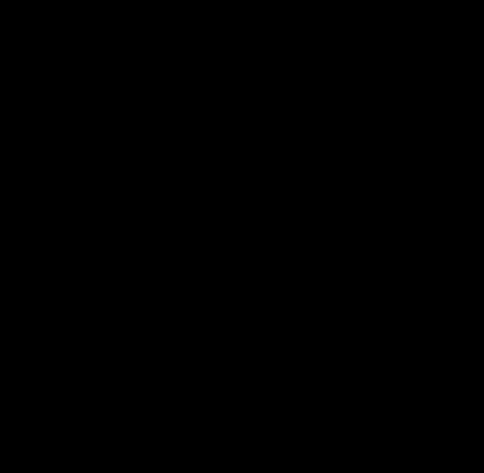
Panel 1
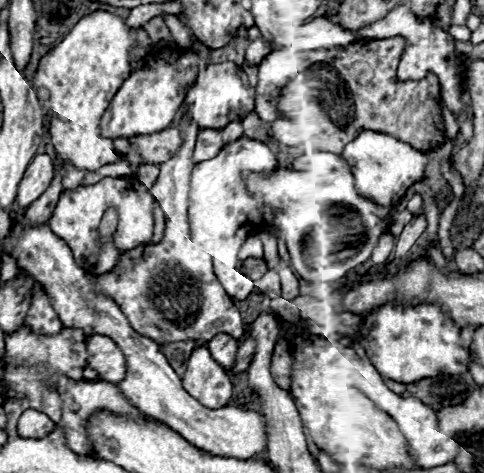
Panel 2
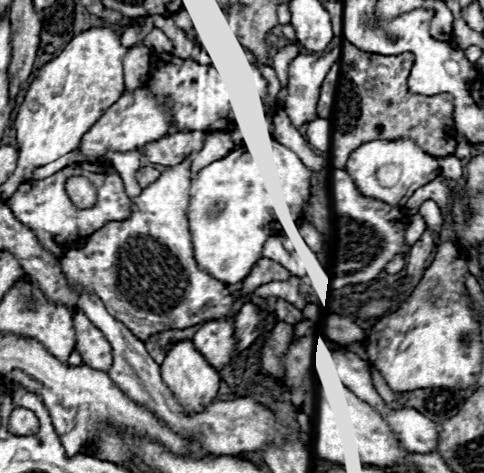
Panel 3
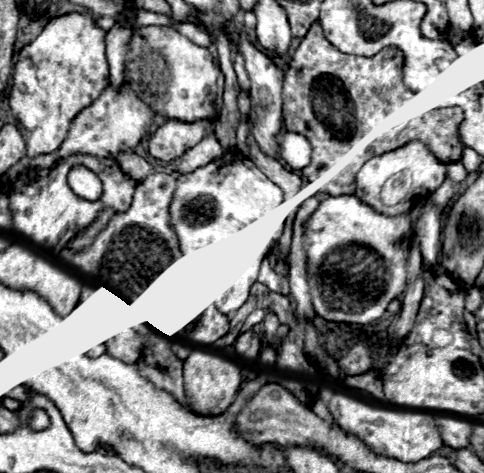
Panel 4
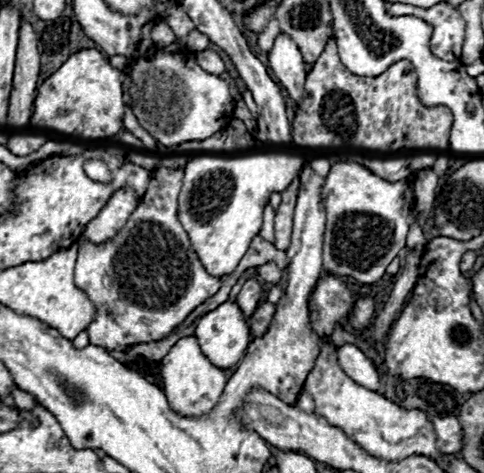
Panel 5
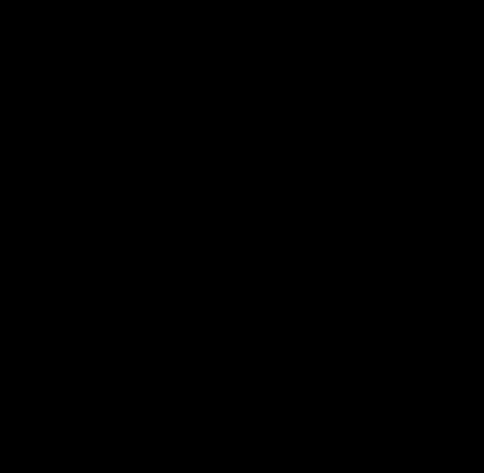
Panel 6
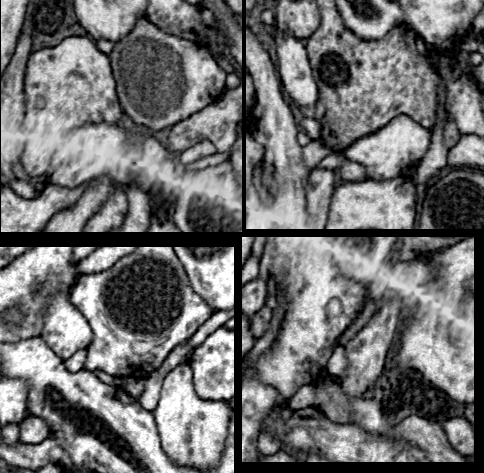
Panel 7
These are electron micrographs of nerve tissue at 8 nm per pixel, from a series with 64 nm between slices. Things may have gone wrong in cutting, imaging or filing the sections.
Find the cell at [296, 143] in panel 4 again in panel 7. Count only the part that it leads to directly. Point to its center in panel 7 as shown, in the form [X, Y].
[313, 129]

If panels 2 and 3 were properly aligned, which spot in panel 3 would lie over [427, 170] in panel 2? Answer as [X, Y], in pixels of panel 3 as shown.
[438, 177]

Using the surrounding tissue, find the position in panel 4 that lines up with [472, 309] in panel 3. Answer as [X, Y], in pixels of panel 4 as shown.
[465, 346]

